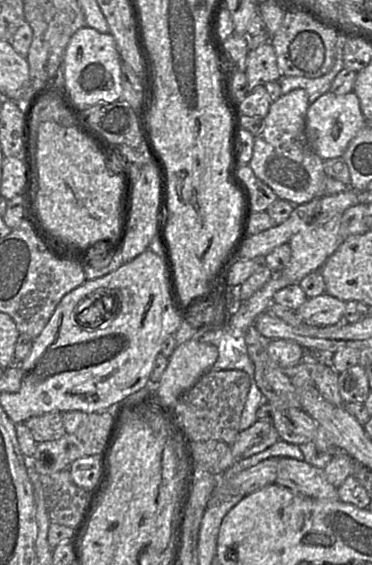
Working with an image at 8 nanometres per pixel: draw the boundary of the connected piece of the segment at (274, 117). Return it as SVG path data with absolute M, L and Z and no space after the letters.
M304 89L292 90L273 102L268 114L263 118L261 131L255 137L253 156L248 164L280 200L294 205L353 190L349 185L328 177L324 172L325 161L311 149L305 133L309 106L308 94Z

